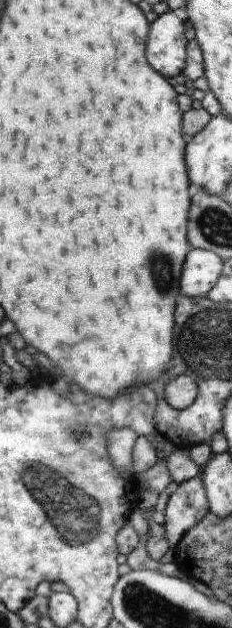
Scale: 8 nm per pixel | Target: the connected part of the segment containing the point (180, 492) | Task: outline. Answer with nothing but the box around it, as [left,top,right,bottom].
[160,476,210,550]

